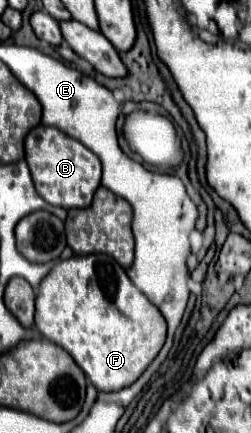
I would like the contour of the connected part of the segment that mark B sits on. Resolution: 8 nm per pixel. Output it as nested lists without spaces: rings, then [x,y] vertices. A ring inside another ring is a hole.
[[[39,124],[25,138],[25,160],[31,170],[35,190],[45,202],[65,210],[87,208],[91,204],[93,194],[101,182],[101,162],[81,142],[53,126]]]

